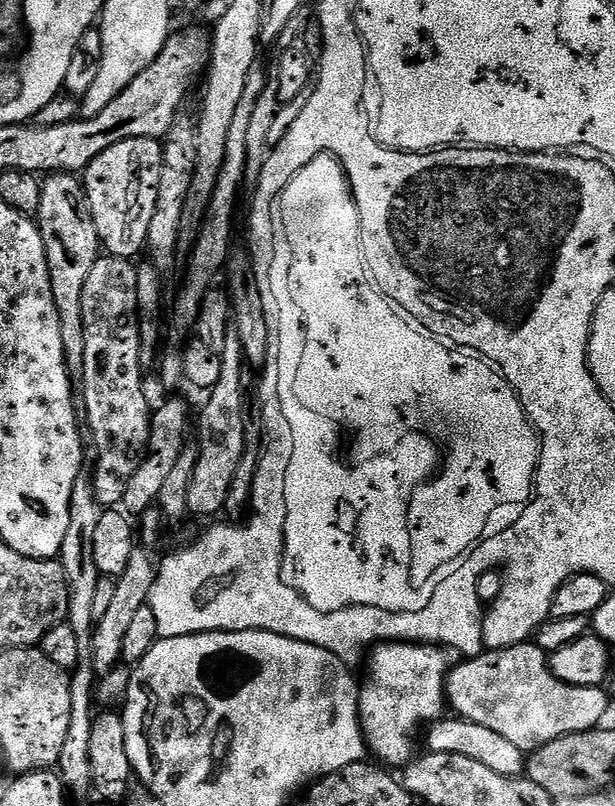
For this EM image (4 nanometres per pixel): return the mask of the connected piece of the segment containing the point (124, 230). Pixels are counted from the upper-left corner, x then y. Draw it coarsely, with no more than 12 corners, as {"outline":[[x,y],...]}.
{"outline":[[130,138],[82,173],[103,251],[145,251],[161,141]]}

